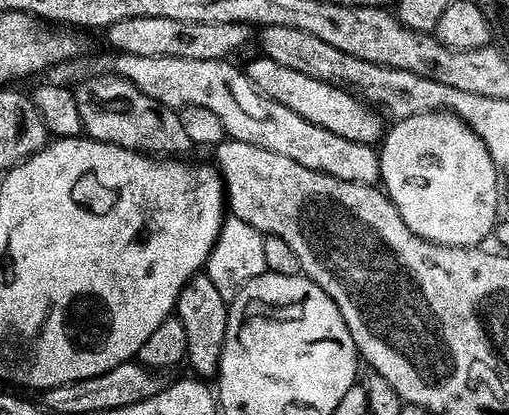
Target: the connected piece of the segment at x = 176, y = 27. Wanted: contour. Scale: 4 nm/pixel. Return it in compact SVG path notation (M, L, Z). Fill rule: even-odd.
M137 16L117 20L106 27L107 42L115 52L133 56L181 57L185 60L230 59L238 46L243 46L253 34L252 27L241 24L197 24L185 20L165 20L165 16Z

